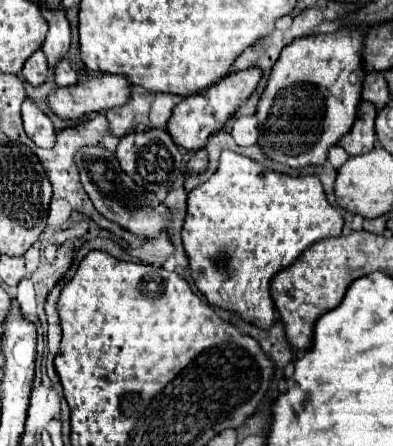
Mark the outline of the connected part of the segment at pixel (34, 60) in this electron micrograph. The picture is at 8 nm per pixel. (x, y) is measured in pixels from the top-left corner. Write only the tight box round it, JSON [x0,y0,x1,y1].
[21,50,49,86]

